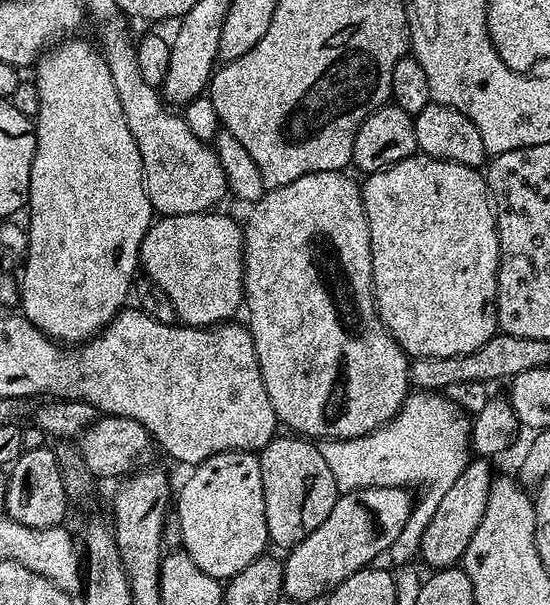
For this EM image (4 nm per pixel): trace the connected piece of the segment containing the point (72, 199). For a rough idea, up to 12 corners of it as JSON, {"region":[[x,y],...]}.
{"region":[[105,56],[37,60],[19,311],[126,306],[155,221]]}

